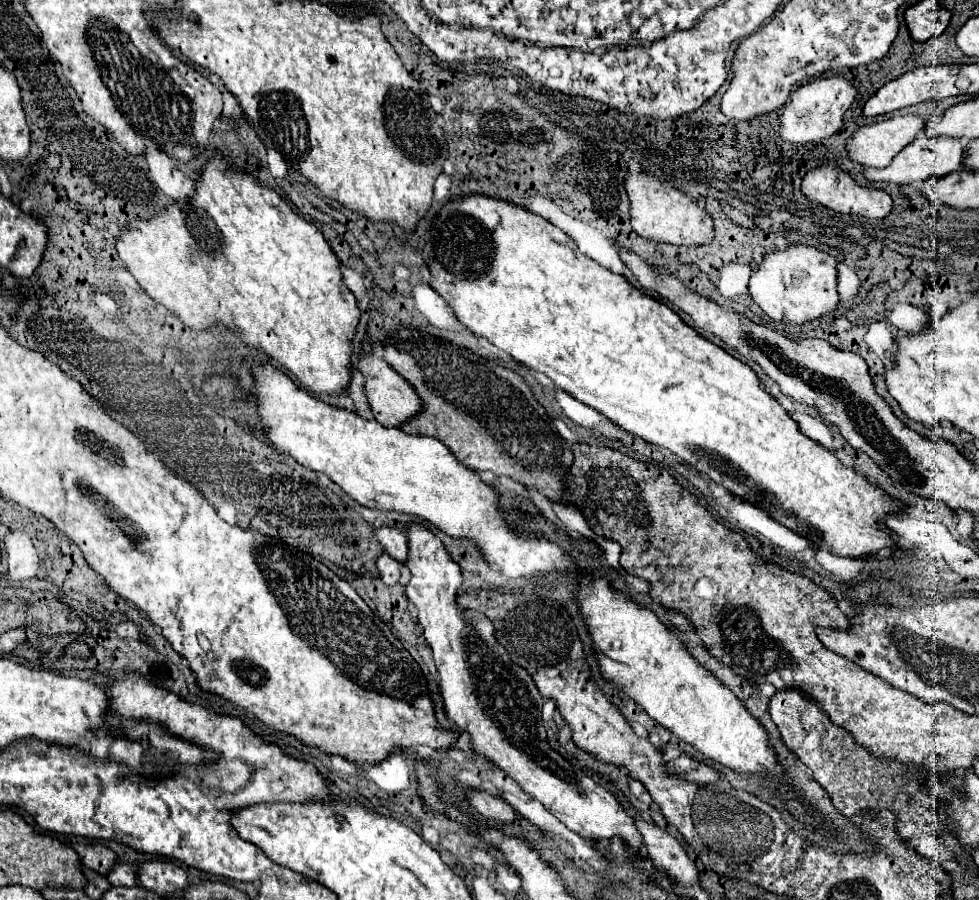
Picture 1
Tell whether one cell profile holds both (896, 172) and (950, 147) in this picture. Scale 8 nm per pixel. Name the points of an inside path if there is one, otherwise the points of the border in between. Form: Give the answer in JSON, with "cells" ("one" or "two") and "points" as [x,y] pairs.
{"cells":"one","points":[[931,168]]}

